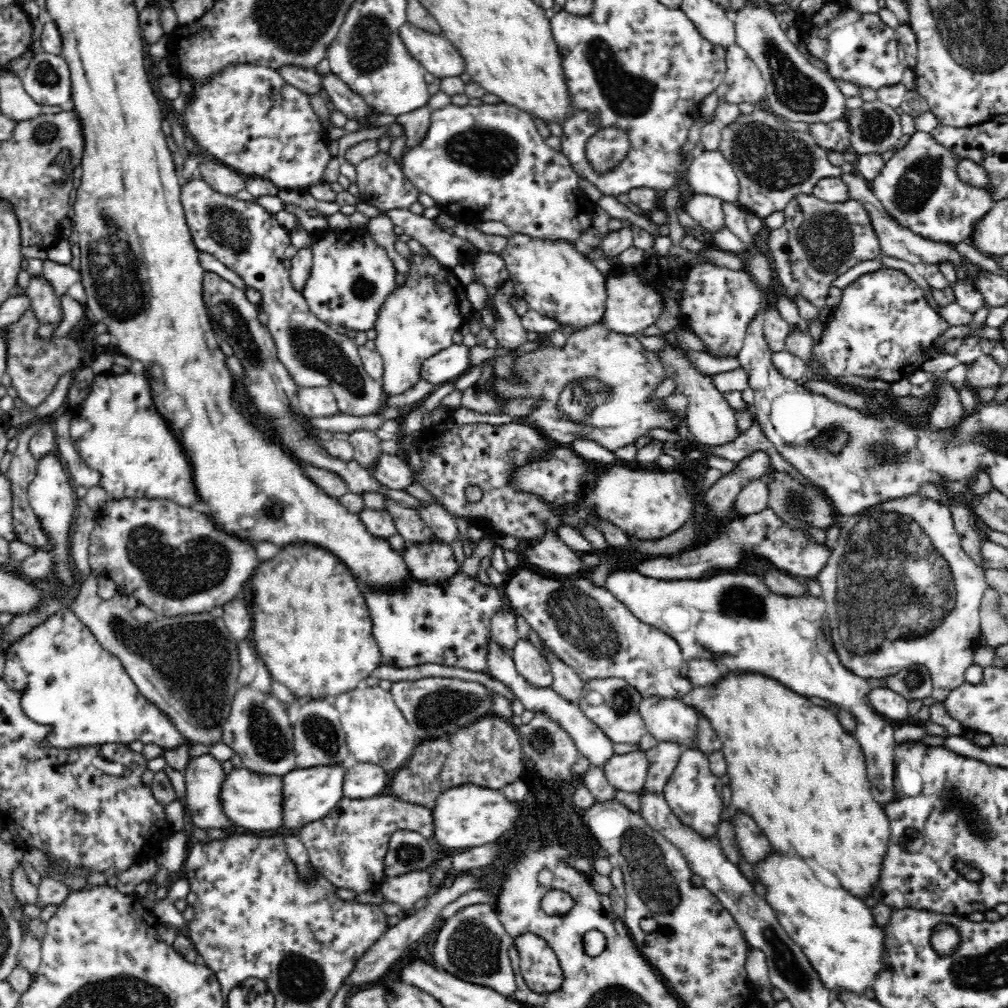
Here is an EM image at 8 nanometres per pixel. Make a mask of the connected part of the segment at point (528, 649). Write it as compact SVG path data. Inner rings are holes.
M518 639L516 646L513 646L512 657L517 671L530 684L538 688L552 687L550 663L530 641Z

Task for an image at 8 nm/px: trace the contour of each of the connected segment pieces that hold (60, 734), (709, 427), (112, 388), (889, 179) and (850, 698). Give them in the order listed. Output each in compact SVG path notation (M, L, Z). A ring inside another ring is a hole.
M66 606L9 646L2 677L20 693L21 709L28 718L56 726L56 734L49 739L55 748L62 750L86 746L86 743L106 742L129 745L140 741L144 745L156 744L163 750L169 750L187 743L170 717L140 692L120 659L102 648L88 627Z
M668 344L658 356L663 368L668 370L668 376L674 378L678 392L682 392L682 395L688 397L687 432L692 434L702 446L721 447L731 443L742 434L736 425L736 410L731 403L726 400L723 392L716 389L710 376L704 376L692 368L692 364L686 360L686 356L680 348L674 348Z
M137 370L116 375L105 373L93 378L88 398L74 408L69 426L72 444L87 465L101 473L100 485L110 499L172 499L178 505L195 508L199 494L194 469L183 444L175 437L169 422L156 410L148 378Z
M916 131L903 147L895 150L893 156L885 162L880 174L869 181L869 184L889 216L900 226L905 226L914 234L932 242L956 244L969 235L976 222L998 201L990 197L989 191L978 189L958 176L957 166L962 159L964 158L936 142L930 133Z
M740 568L739 570L715 570L710 576L696 580L665 581L641 575L636 571L616 570L606 576L604 588L608 589L618 601L626 605L640 621L656 627L676 639L680 645L685 662L694 659L708 659L729 672L760 673L772 678L780 678L784 686L792 686L792 691L799 695L808 695L814 700L834 704L839 710L848 711L856 719L856 730L853 732L865 757L868 781L871 793L882 806L894 802L896 785L894 777L894 739L895 726L888 723L884 716L878 714L869 704L869 692L872 688L864 678L856 676L840 662L831 641L823 630L826 621L826 606L822 596L814 596L809 590L788 596L772 592L763 577Z

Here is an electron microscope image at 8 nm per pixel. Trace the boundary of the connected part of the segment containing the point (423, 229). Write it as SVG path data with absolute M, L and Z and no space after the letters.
M358 203L357 210L364 216L376 218L386 215L391 220L393 226L404 228L408 236L416 239L422 246L429 250L429 254L450 269L456 267L461 262L468 261L473 247L469 241L463 240L457 235L450 235L442 227L438 227L435 221L412 213L410 209L380 210L368 203Z

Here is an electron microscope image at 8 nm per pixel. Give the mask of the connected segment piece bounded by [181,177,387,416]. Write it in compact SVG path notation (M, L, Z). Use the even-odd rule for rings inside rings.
M200 177L181 186L181 203L196 248L200 252L212 254L224 266L234 271L247 287L254 288L261 293L259 314L266 314L268 318L265 330L271 335L270 343L277 347L278 358L287 368L292 381L299 388L330 387L340 414L380 416L387 402L387 398L383 395L382 380L374 380L366 372L355 340L350 340L347 335L338 334L335 328L316 318L301 292L294 289L290 270L283 264L284 250L291 244L291 234L290 230L276 219L275 213L268 212L264 207L252 201L242 201L220 194Z

